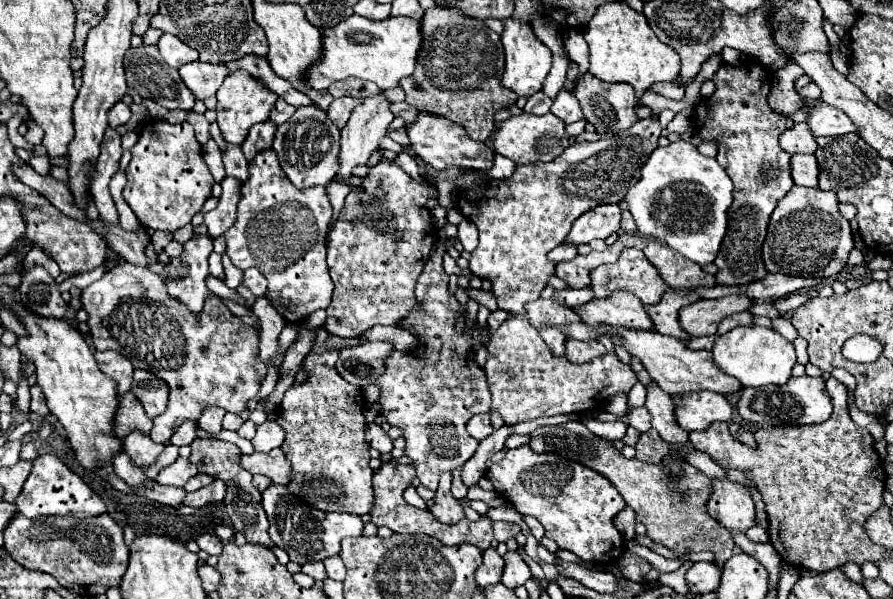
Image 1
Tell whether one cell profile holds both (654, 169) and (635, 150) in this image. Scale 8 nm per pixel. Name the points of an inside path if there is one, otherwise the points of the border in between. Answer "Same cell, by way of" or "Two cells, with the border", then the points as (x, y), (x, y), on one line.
Two cells, with the border (625, 200), (626, 192), (628, 192), (630, 186), (635, 181), (640, 180), (641, 169), (658, 146)

